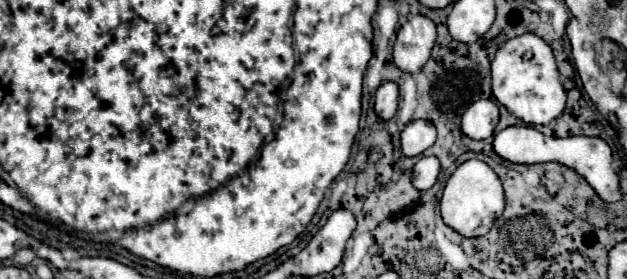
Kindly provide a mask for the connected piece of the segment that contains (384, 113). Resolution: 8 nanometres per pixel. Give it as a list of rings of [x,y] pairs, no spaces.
[[[384,82],[374,96],[374,110],[378,118],[390,120],[398,110],[398,84],[396,82]]]

